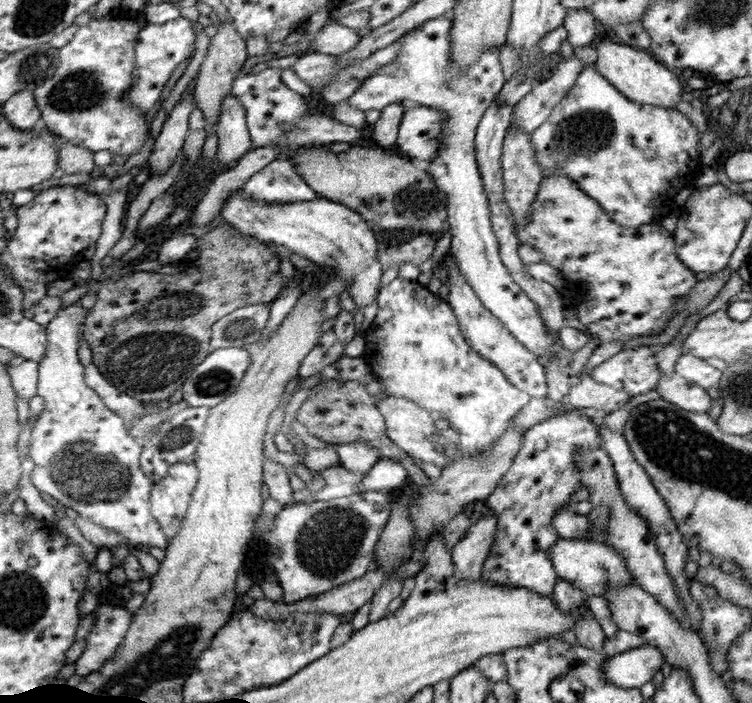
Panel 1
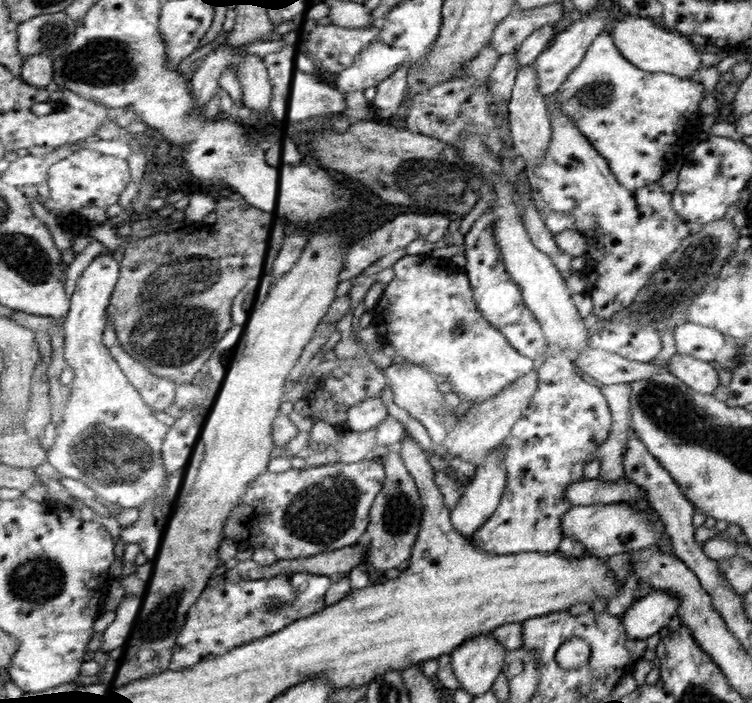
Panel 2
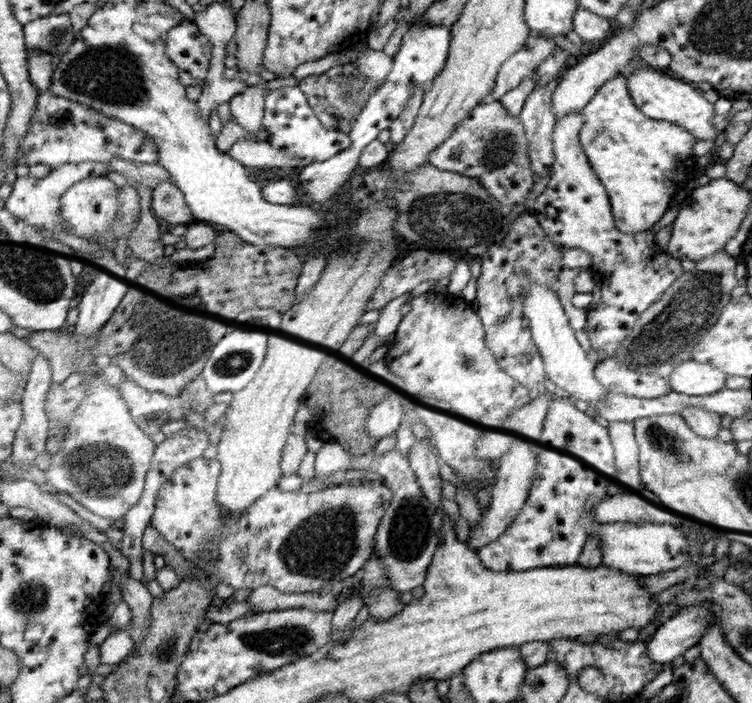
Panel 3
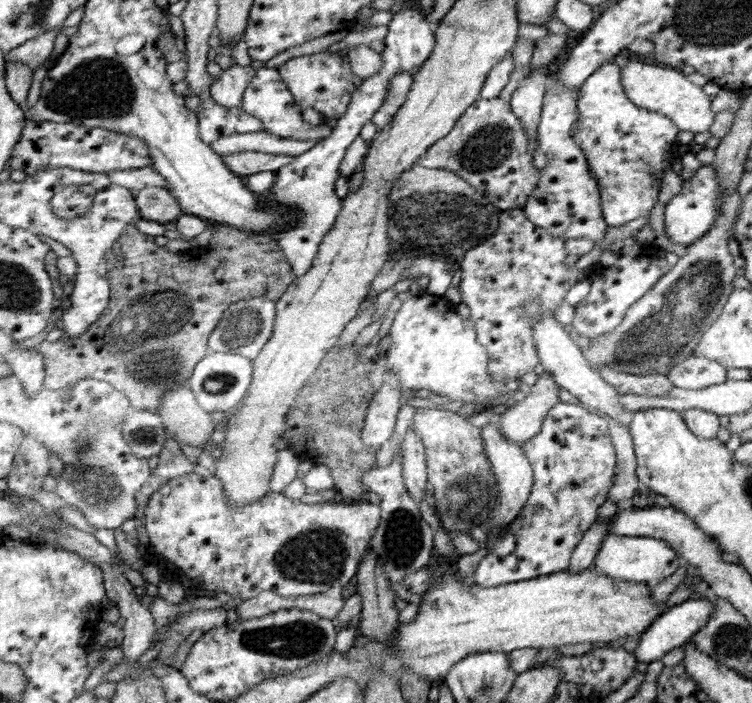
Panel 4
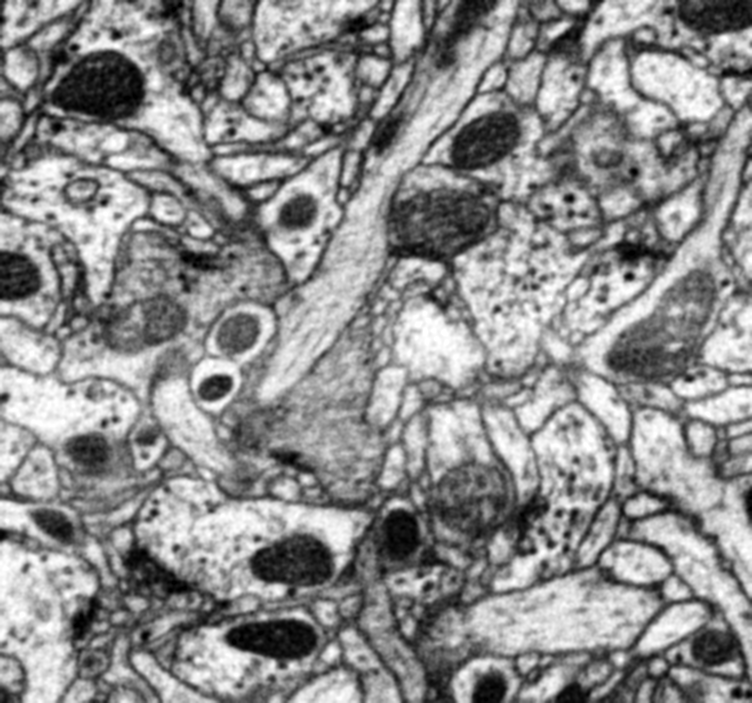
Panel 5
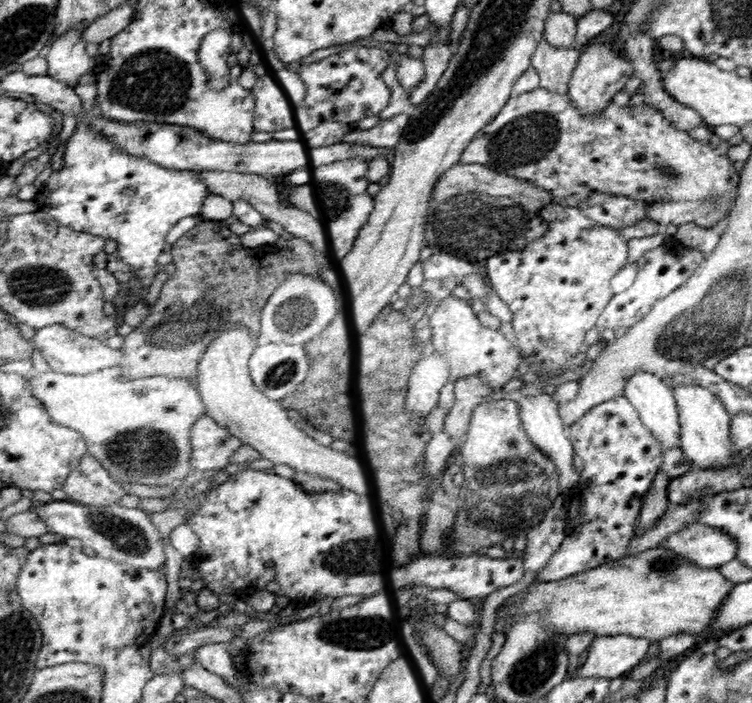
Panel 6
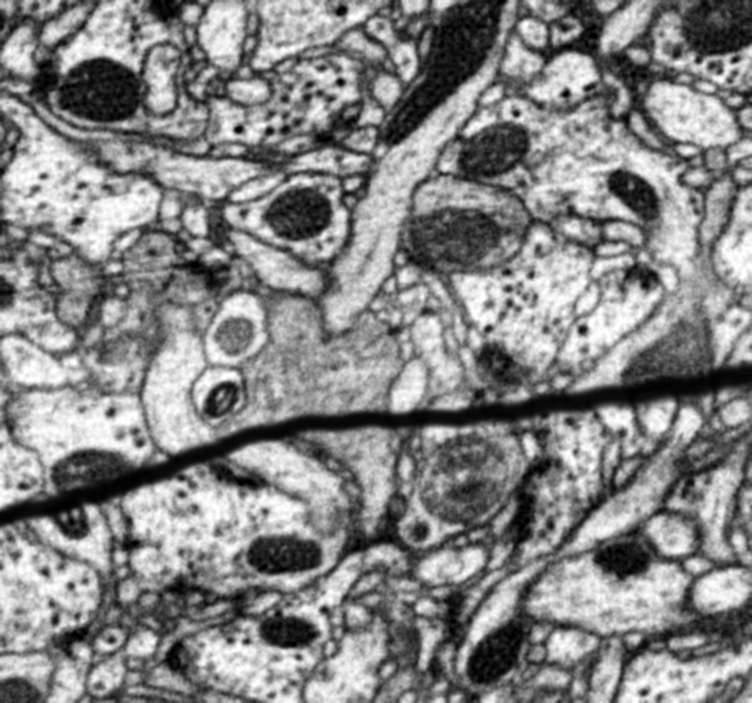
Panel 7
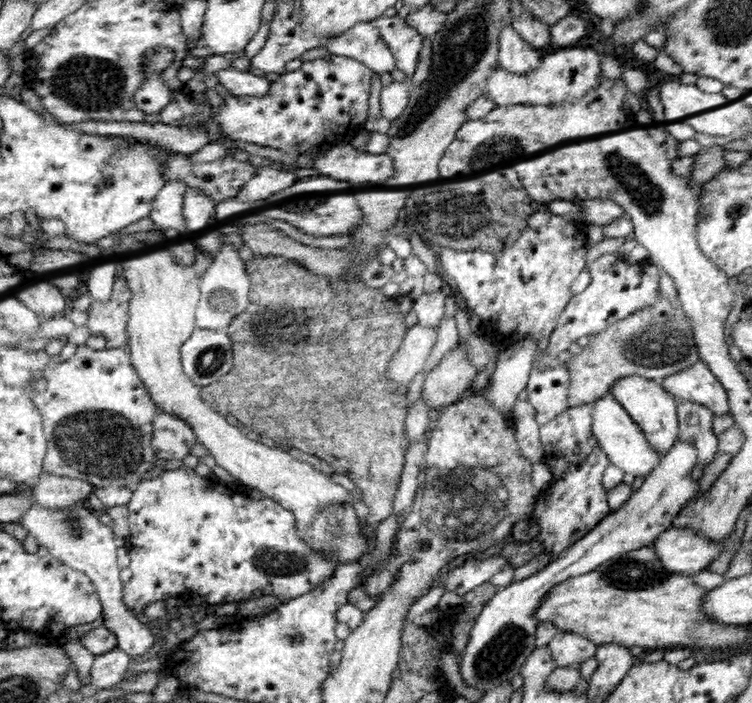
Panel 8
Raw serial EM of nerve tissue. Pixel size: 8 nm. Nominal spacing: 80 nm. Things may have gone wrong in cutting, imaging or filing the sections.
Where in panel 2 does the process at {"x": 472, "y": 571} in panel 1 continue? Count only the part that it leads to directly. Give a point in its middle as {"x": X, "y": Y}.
{"x": 482, "y": 497}

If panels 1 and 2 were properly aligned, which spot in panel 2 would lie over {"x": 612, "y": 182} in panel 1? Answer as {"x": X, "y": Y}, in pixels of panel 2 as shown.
{"x": 622, "y": 143}

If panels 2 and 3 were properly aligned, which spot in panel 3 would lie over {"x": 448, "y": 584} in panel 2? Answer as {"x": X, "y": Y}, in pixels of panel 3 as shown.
{"x": 463, "y": 605}

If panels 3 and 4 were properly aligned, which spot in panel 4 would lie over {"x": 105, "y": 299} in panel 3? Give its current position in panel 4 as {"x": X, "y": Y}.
{"x": 85, "y": 315}

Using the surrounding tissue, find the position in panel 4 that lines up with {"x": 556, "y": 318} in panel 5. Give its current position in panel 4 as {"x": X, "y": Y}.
{"x": 560, "y": 322}

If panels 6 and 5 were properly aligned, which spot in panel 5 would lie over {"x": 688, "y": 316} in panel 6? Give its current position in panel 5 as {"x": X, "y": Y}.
{"x": 643, "y": 331}

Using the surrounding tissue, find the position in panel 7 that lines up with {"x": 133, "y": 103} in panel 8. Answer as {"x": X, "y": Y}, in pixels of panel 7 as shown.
{"x": 142, "y": 109}

